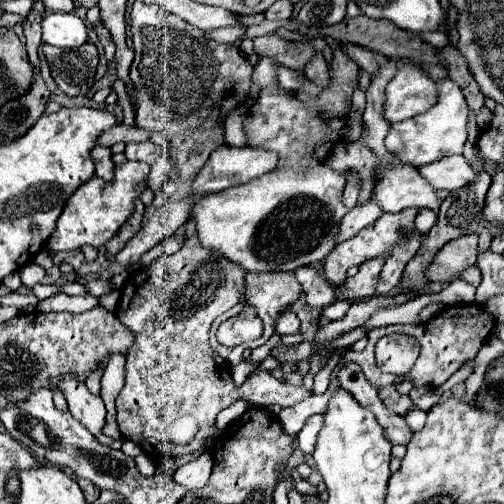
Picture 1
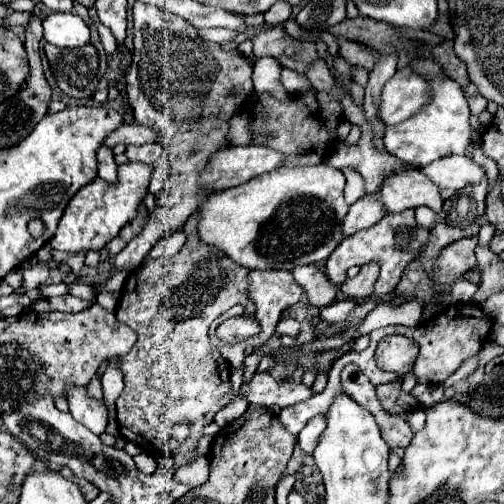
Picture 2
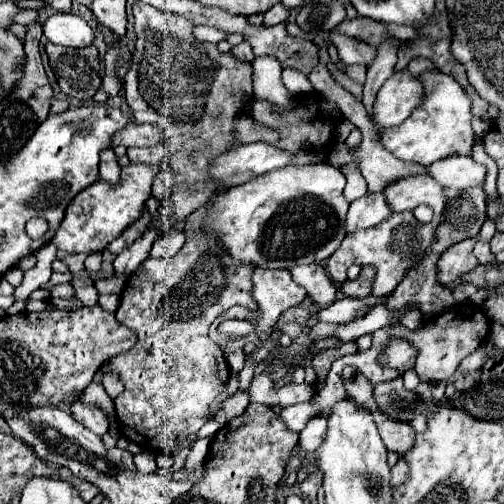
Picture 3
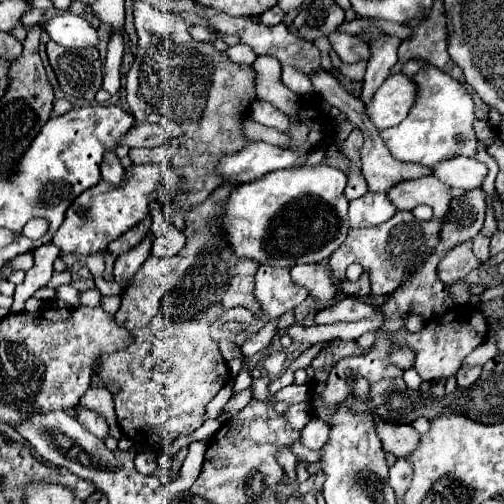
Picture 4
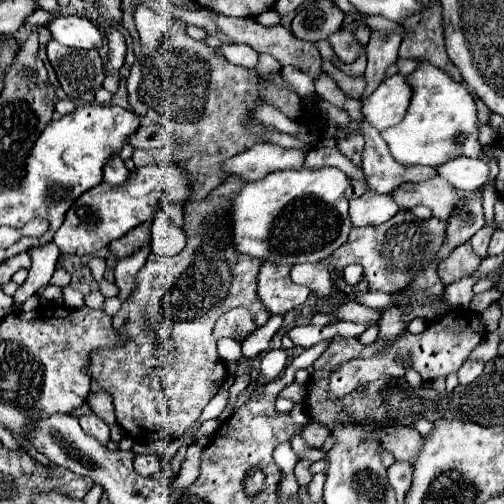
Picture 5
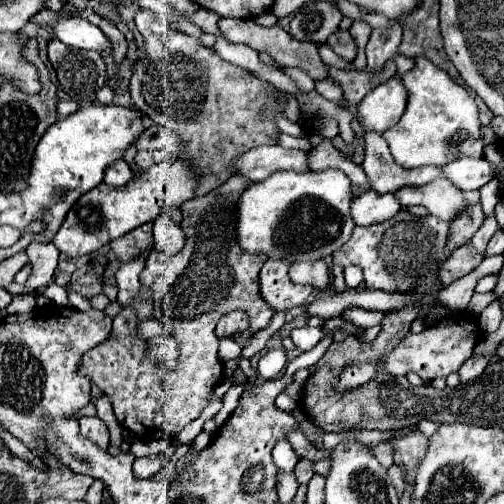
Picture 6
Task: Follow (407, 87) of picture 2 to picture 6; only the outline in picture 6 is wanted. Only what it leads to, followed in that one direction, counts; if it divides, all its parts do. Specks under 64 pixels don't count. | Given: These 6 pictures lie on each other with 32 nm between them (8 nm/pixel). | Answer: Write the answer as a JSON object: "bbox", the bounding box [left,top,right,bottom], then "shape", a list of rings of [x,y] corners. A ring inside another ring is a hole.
{"bbox":[356,76,406,132],"shape":[[[400,76],[376,86],[358,104],[356,120],[364,132],[384,132],[392,128],[406,108],[406,90]]]}

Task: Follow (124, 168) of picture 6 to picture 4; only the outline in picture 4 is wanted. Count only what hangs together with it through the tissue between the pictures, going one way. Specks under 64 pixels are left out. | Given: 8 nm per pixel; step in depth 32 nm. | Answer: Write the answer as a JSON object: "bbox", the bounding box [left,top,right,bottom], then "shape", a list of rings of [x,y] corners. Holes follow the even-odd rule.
{"bbox":[102,152,124,186],"shape":[[[108,152],[104,156],[104,162],[102,162],[102,180],[116,186],[116,184],[122,184],[124,180],[124,166],[120,164],[120,158],[114,154],[114,152]]]}

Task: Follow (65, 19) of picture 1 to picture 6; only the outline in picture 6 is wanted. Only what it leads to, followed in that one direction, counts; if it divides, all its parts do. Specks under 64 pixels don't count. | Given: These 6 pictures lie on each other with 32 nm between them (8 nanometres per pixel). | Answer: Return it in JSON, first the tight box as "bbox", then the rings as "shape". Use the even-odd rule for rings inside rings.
{"bbox":[54,18,112,52],"shape":[[[84,18],[62,20],[54,26],[54,30],[56,30],[56,38],[68,46],[96,50],[96,52],[112,50],[112,40],[98,26],[94,26]]]}

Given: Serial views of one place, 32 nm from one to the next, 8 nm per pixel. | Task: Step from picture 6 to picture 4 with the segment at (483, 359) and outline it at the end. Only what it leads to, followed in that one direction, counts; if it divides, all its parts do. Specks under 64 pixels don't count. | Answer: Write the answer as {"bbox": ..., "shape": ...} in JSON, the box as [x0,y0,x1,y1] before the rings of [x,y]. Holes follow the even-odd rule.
{"bbox":[456,366,482,386],"shape":[[[462,366],[460,370],[458,370],[458,374],[456,374],[456,378],[458,378],[458,386],[470,386],[478,376],[480,376],[480,372],[482,372],[482,366]]]}

